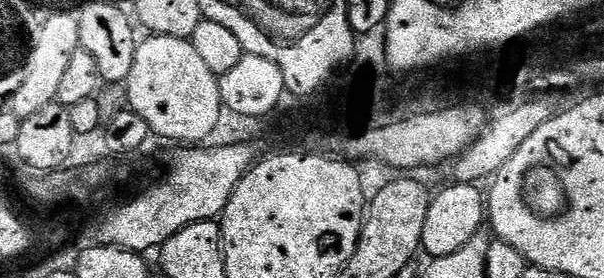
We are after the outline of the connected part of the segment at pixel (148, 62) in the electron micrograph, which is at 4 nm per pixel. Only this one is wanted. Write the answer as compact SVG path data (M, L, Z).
M150 35L147 41L137 46L134 51L134 62L130 76L124 84L126 93L130 96L130 108L148 123L151 134L167 137L170 141L186 141L182 143L206 143L218 129L222 121L224 106L220 99L218 78L200 60L196 47L192 47L189 39L184 37L159 37Z

